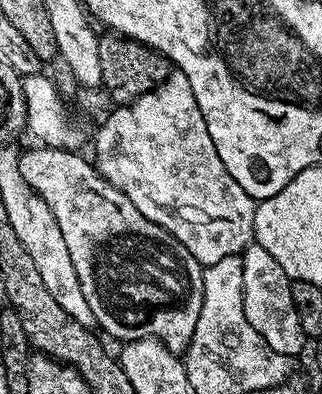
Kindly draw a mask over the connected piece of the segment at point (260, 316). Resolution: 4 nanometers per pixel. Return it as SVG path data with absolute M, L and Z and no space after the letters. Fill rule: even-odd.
M251 243L240 256L242 264L242 306L246 314L246 322L258 330L258 334L278 354L289 358L304 348L306 337L302 330L302 322L298 312L294 310L292 298L292 279L278 266L278 261L264 249L261 244Z

